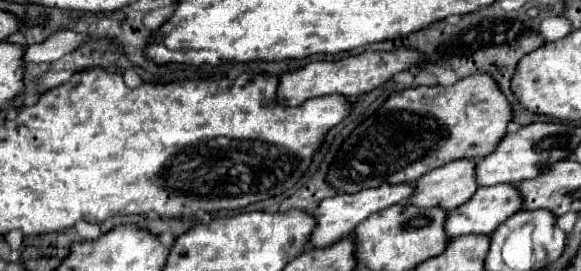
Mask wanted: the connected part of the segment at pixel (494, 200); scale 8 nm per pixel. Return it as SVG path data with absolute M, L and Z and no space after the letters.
M497 184L497 186L487 186L479 188L463 206L457 206L455 210L447 212L447 222L445 230L449 238L461 236L461 234L485 234L489 236L499 224L503 224L515 210L521 210L521 194L513 184Z

